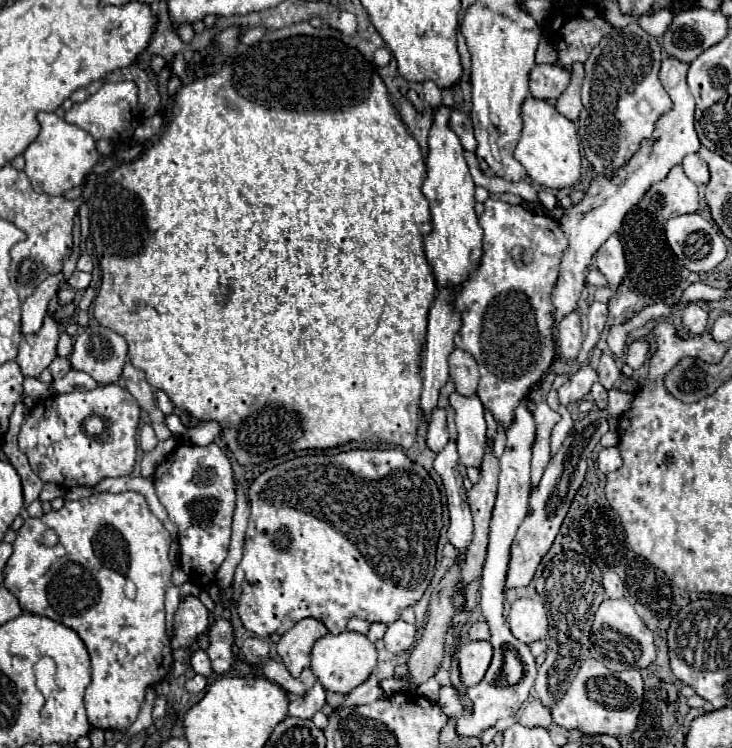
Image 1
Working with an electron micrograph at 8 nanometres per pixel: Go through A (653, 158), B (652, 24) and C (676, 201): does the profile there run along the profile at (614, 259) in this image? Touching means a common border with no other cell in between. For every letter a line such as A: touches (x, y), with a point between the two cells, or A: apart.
A: touches (600, 245)
B: apart
C: apart

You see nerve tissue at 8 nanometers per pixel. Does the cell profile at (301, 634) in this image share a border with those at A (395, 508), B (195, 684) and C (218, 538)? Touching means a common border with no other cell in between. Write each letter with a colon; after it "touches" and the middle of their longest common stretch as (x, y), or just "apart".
A: touches (305, 618)
B: apart
C: apart

